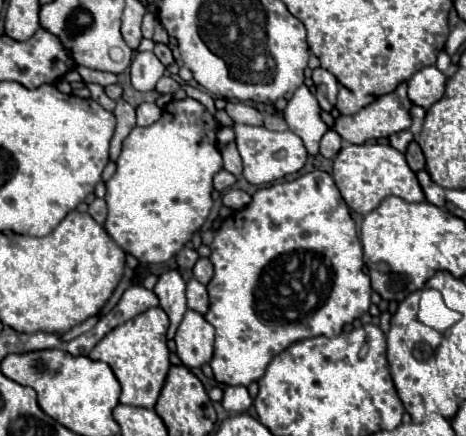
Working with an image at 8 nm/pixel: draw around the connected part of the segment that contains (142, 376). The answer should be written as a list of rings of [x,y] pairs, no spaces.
[[[152,307],[138,317],[118,325],[112,329],[92,351],[90,359],[104,361],[114,371],[116,379],[122,385],[120,403],[124,405],[136,405],[152,409],[156,405],[156,399],[160,395],[160,389],[164,385],[164,373],[170,369],[168,361],[168,347],[166,347],[166,331],[168,331],[168,317],[164,309]]]

